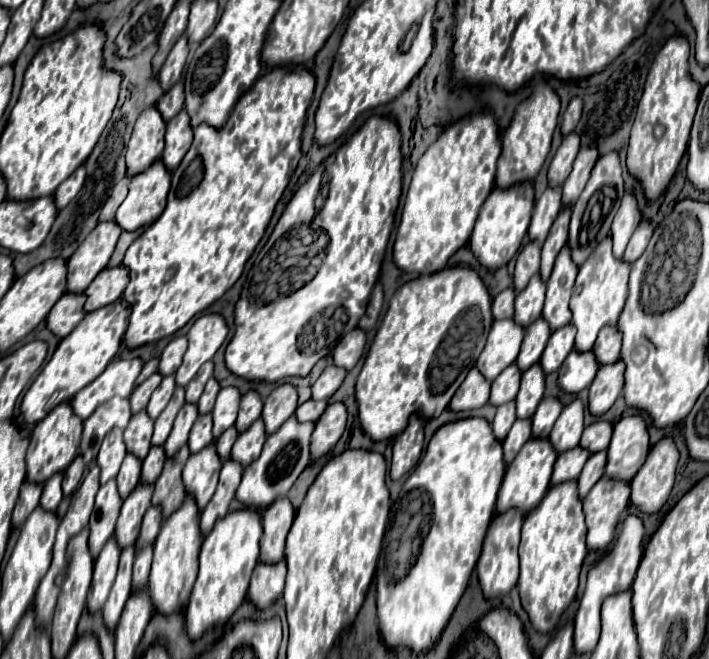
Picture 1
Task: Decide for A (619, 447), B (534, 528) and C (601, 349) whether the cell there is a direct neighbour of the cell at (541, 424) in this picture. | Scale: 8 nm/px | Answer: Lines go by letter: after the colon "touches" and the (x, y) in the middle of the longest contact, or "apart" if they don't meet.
A: apart
B: apart
C: apart

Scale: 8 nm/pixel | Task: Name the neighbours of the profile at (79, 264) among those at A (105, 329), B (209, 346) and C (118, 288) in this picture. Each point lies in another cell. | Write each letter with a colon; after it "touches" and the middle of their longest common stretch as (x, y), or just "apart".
A: apart
B: apart
C: touches (95, 276)

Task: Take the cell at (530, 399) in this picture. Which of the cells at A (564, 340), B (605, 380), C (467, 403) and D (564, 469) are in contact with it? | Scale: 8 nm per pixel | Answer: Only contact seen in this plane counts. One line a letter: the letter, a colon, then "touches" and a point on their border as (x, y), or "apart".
A: touches (542, 368)
B: apart
C: apart
D: apart

